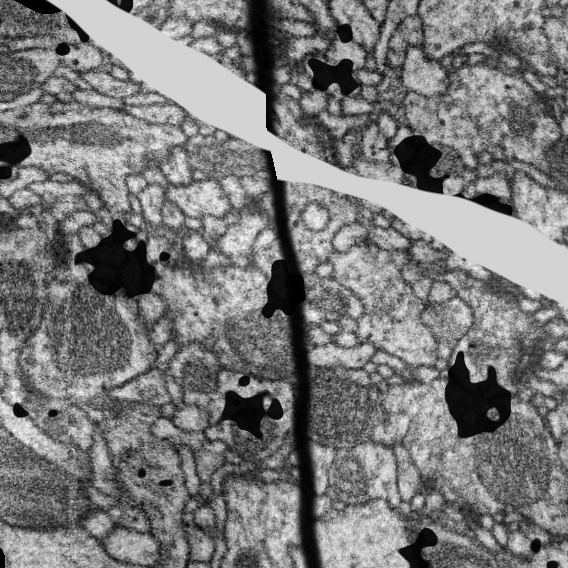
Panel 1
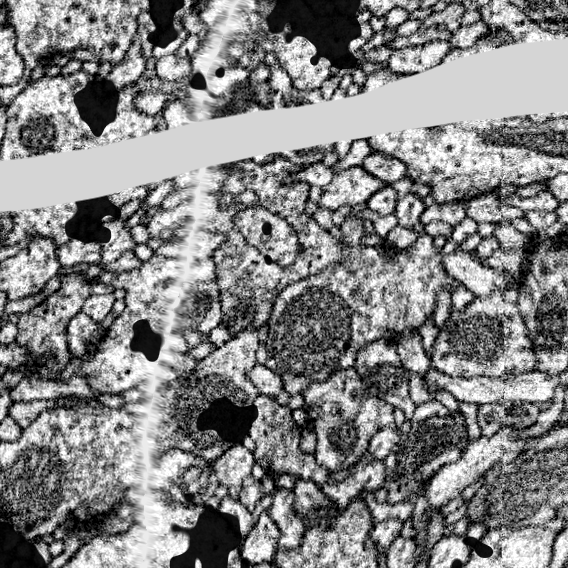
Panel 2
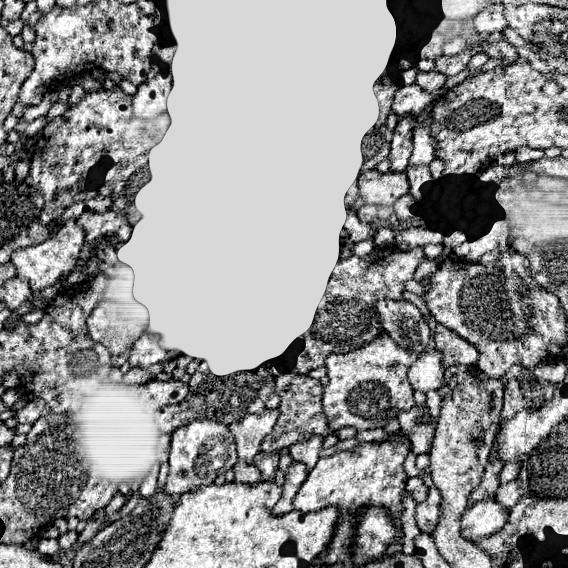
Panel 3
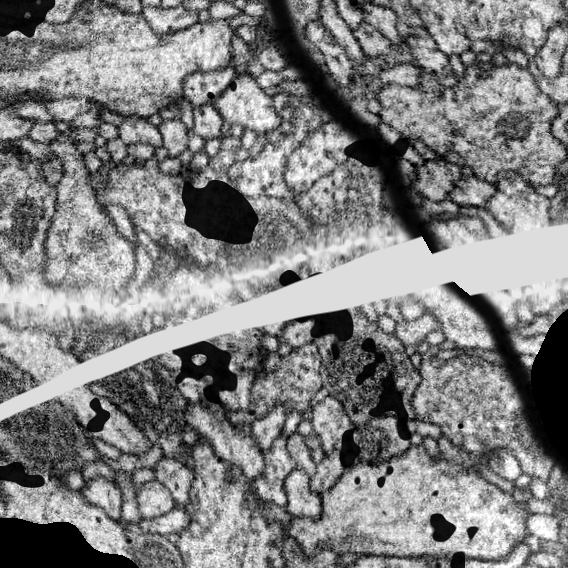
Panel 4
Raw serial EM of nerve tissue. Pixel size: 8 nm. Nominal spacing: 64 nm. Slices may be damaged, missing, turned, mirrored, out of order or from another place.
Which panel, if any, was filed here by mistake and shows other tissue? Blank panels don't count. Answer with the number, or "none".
none

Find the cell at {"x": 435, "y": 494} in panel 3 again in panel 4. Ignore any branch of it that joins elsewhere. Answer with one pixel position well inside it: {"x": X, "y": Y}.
{"x": 153, "y": 498}

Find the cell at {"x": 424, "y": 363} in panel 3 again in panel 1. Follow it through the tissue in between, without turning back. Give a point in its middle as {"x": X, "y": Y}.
{"x": 191, "y": 420}

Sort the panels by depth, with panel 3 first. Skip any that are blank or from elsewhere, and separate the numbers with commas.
3, 1, 2, 4

